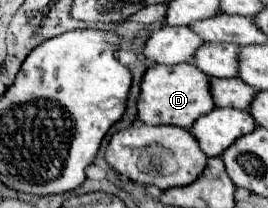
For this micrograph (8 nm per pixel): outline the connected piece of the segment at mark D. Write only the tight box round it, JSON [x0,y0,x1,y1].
[136,63,214,129]

